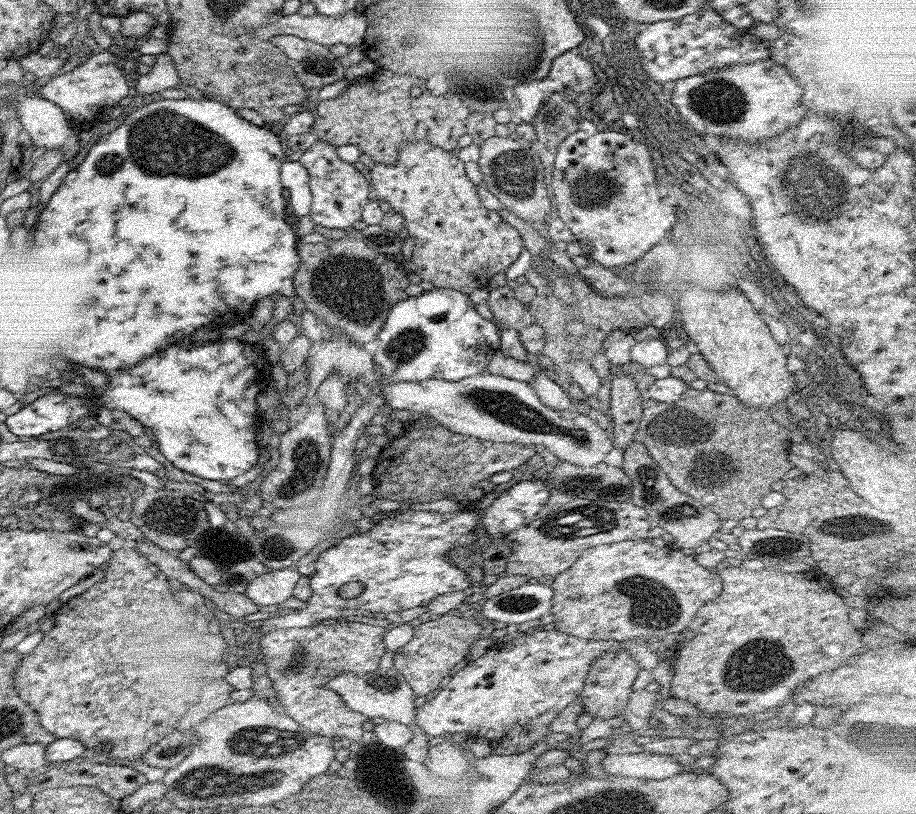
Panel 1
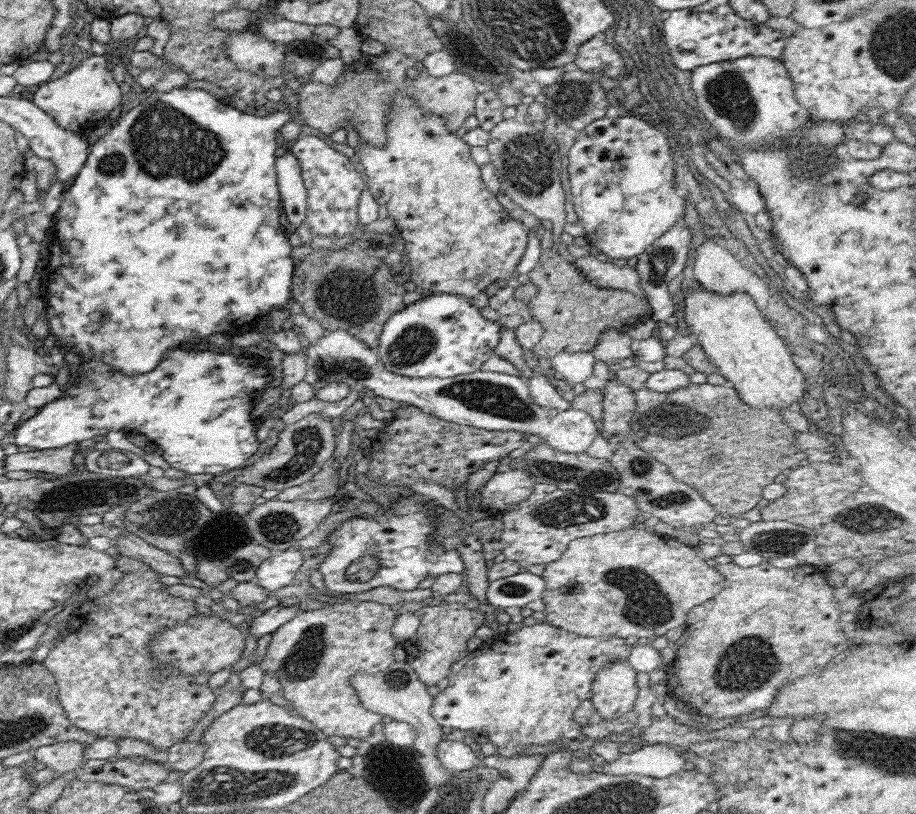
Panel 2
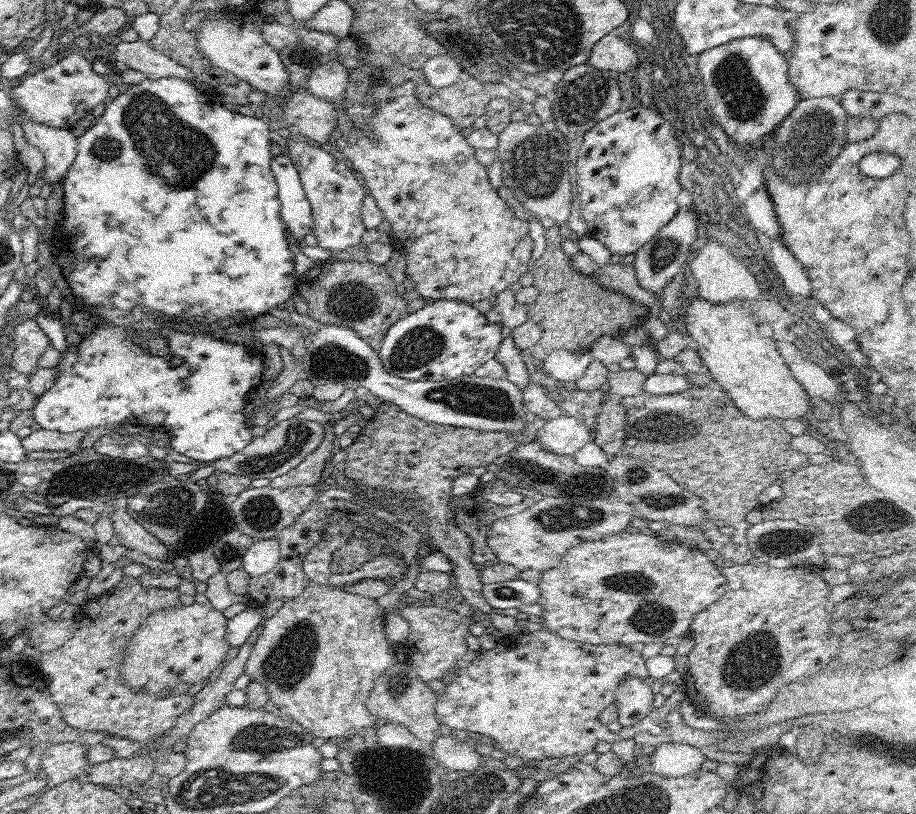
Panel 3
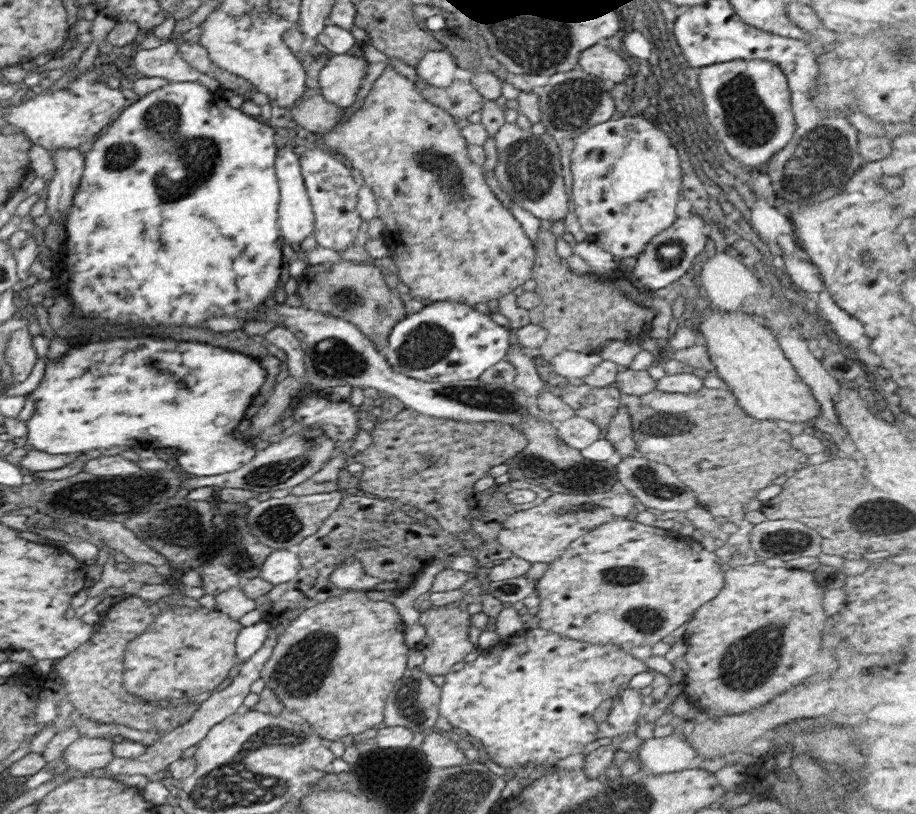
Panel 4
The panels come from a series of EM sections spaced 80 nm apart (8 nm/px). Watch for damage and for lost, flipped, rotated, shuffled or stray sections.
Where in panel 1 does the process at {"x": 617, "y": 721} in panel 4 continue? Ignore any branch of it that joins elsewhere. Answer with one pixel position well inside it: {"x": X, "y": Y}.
{"x": 606, "y": 689}

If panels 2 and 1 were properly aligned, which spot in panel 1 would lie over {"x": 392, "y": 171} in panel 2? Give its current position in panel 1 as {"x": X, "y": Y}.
{"x": 396, "y": 181}

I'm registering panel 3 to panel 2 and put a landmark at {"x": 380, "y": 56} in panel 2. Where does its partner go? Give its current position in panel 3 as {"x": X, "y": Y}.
{"x": 375, "y": 61}

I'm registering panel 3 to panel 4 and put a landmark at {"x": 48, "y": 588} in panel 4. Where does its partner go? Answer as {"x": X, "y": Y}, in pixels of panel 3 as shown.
{"x": 47, "y": 578}

